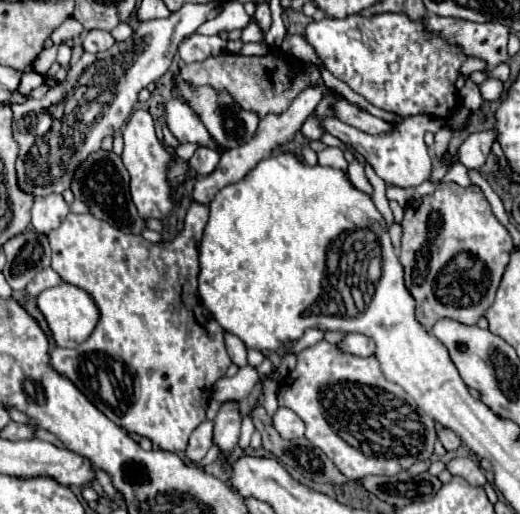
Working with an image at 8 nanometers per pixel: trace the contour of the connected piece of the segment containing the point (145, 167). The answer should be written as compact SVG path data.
M135 110L121 134L125 140L125 150L123 150L121 158L123 158L123 164L129 172L129 176L131 176L129 190L131 190L131 198L137 206L139 216L141 218L163 218L163 216L167 216L171 212L173 200L175 200L175 198L169 198L169 184L165 180L165 164L171 160L171 154L157 140L151 114L147 110Z

